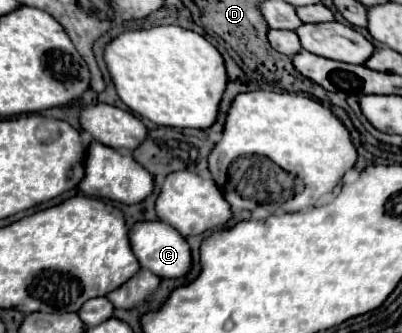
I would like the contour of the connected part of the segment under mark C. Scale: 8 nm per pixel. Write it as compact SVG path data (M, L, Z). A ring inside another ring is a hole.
M161 220L137 222L131 230L131 246L133 246L133 252L135 252L141 268L153 270L153 274L157 274L159 278L177 280L177 278L187 276L193 268L193 258L191 258L187 240L167 222L161 222Z

